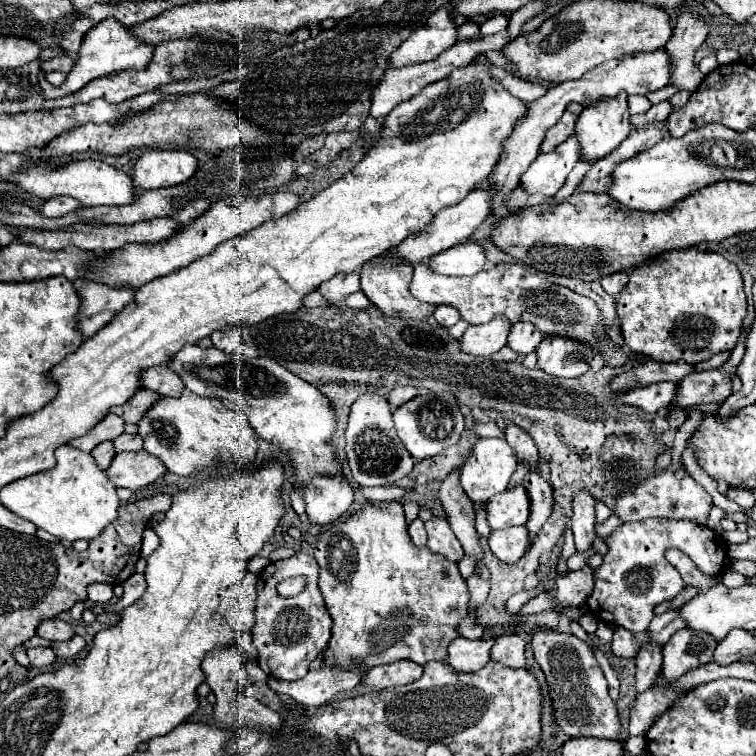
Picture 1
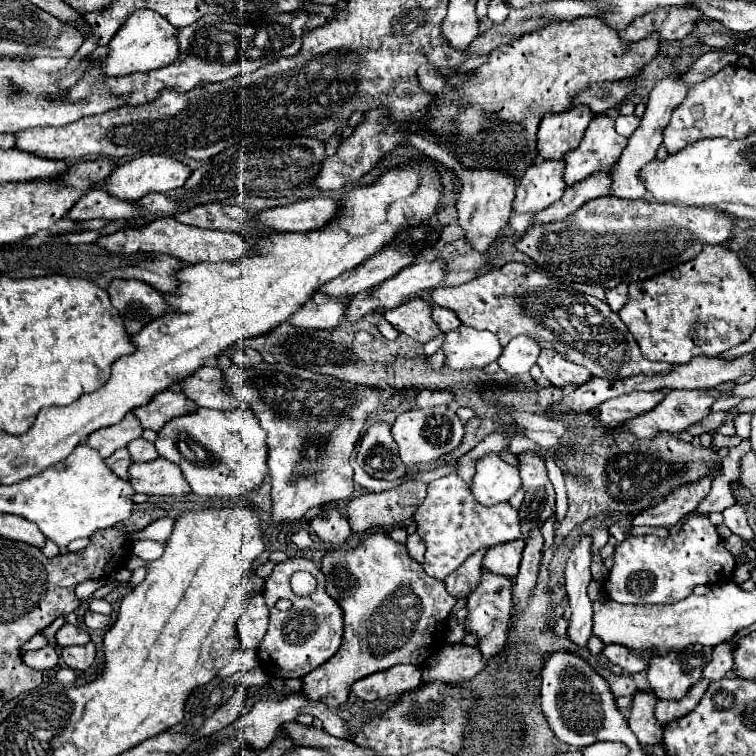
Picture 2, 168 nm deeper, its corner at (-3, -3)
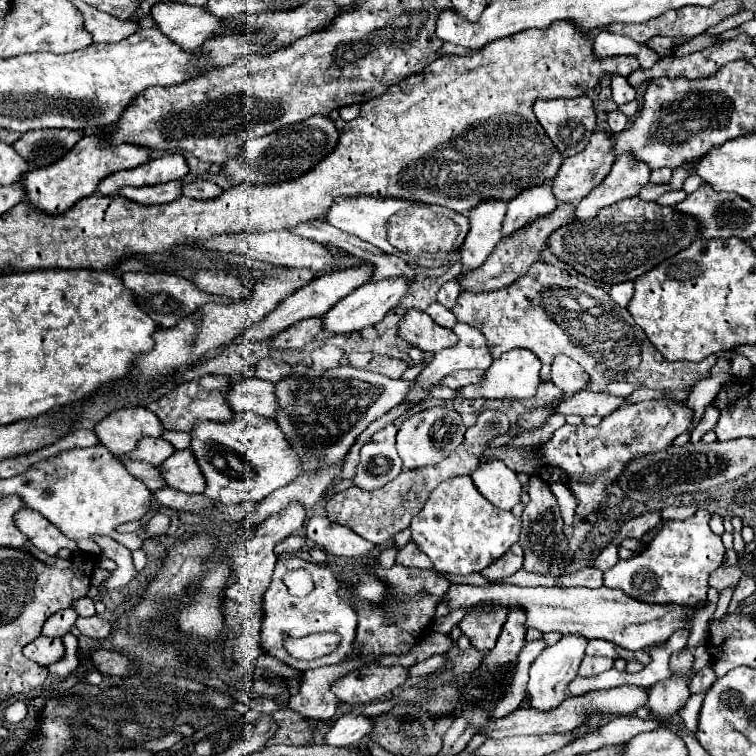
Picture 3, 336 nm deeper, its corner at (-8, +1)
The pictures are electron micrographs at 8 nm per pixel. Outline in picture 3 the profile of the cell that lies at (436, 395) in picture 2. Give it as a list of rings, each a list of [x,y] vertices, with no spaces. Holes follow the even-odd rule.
[[[512,349],[508,353],[502,353],[498,359],[494,359],[494,363],[490,365],[490,369],[486,371],[484,381],[476,383],[476,385],[466,385],[462,389],[456,389],[460,397],[464,399],[524,399],[524,397],[532,397],[536,393],[536,385],[540,383],[540,367],[542,363],[538,361],[538,357],[534,357],[532,351],[528,349]]]

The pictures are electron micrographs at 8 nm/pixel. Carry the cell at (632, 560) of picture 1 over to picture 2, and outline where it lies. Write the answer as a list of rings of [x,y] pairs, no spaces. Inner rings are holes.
[[[691,517],[673,535],[661,539],[641,535],[615,547],[615,563],[605,581],[607,597],[619,603],[677,603],[687,599],[697,585],[715,585],[735,571],[735,557],[725,549],[709,517]]]

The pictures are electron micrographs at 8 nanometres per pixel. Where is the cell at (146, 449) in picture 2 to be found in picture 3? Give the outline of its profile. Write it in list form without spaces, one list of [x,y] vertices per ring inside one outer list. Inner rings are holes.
[[[146,437],[146,439],[140,439],[136,449],[130,451],[130,459],[140,459],[140,461],[146,461],[150,465],[160,465],[164,463],[166,457],[170,457],[176,449],[164,441],[162,437]]]

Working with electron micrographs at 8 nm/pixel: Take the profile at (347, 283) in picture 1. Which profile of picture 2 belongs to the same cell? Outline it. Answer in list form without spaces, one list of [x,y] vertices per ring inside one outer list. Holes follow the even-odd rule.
[[[315,295],[305,307],[297,309],[289,323],[299,329],[333,329],[345,313],[345,301],[331,299],[325,295]]]

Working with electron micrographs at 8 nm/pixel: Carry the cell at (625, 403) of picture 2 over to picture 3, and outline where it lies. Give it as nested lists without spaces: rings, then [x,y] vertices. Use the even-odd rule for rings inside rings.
[[[586,389],[586,391],[574,393],[568,399],[562,399],[556,405],[556,413],[562,413],[562,415],[580,415],[580,417],[590,417],[590,415],[608,417],[616,409],[620,409],[624,403],[626,403],[626,397],[618,397],[618,395],[608,393],[608,391],[594,393],[594,391]]]

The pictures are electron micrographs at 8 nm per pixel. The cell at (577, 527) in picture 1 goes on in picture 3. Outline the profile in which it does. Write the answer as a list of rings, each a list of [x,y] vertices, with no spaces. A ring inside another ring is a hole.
[[[564,635],[556,645],[542,651],[542,655],[532,663],[530,667],[530,681],[528,681],[528,693],[530,693],[530,705],[536,709],[554,709],[558,703],[564,701],[564,691],[568,683],[578,675],[580,661],[586,653],[588,639],[584,635]]]

